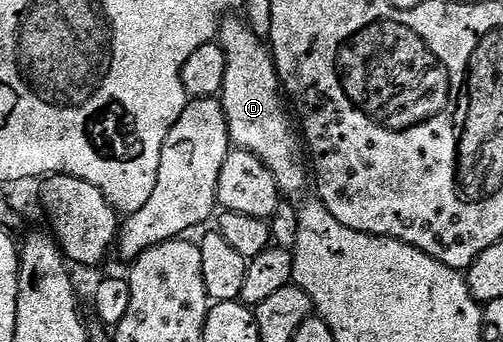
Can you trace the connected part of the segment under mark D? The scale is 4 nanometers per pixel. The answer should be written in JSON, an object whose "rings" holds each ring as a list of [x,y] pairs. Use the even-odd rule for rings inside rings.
{"rings":[[[239,16],[228,17],[217,35],[227,57],[221,101],[228,122],[228,136],[238,149],[247,150],[266,164],[275,177],[280,195],[295,196],[291,194],[299,194],[309,186],[304,143],[293,125],[268,43],[258,38],[242,17],[235,17]]]}

